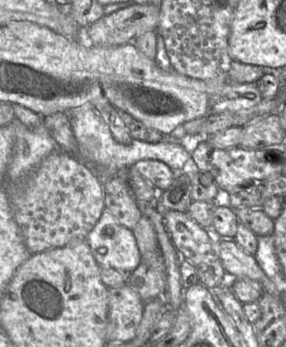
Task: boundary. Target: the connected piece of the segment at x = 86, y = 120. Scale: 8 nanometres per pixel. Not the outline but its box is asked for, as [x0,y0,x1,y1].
[68,105,191,182]

